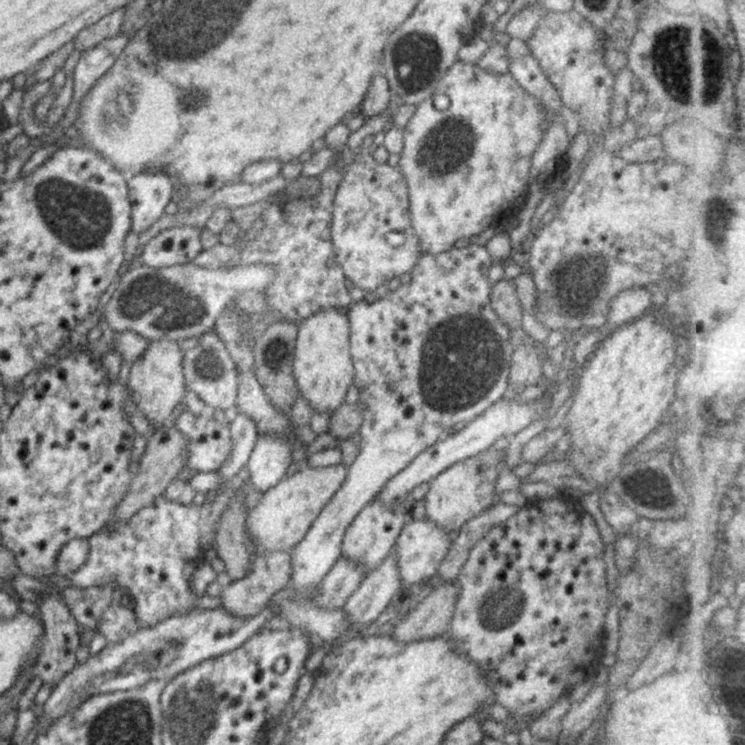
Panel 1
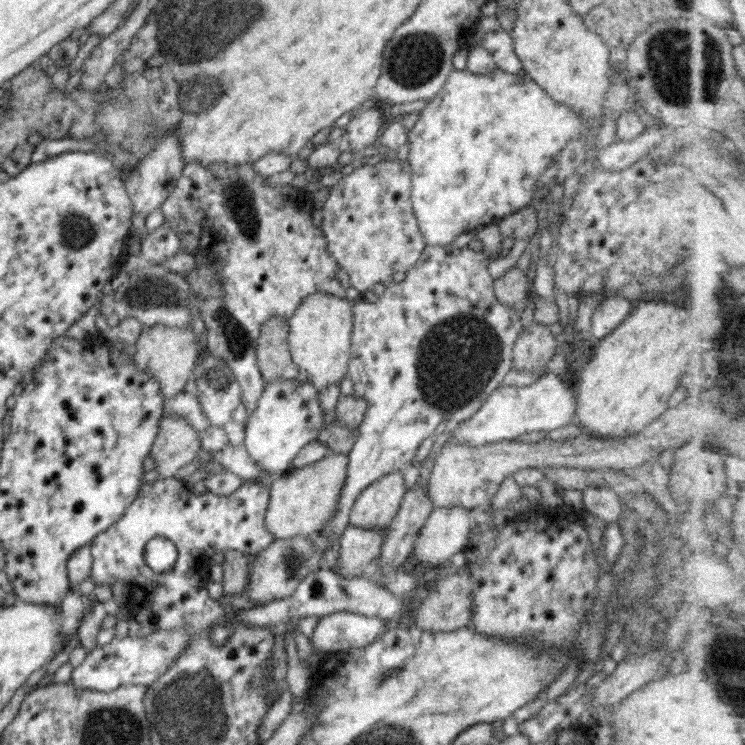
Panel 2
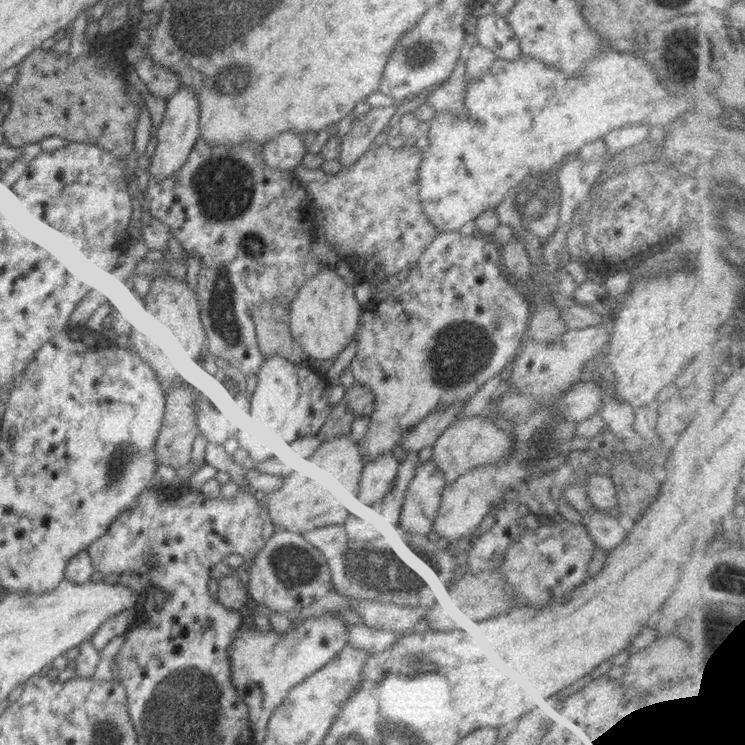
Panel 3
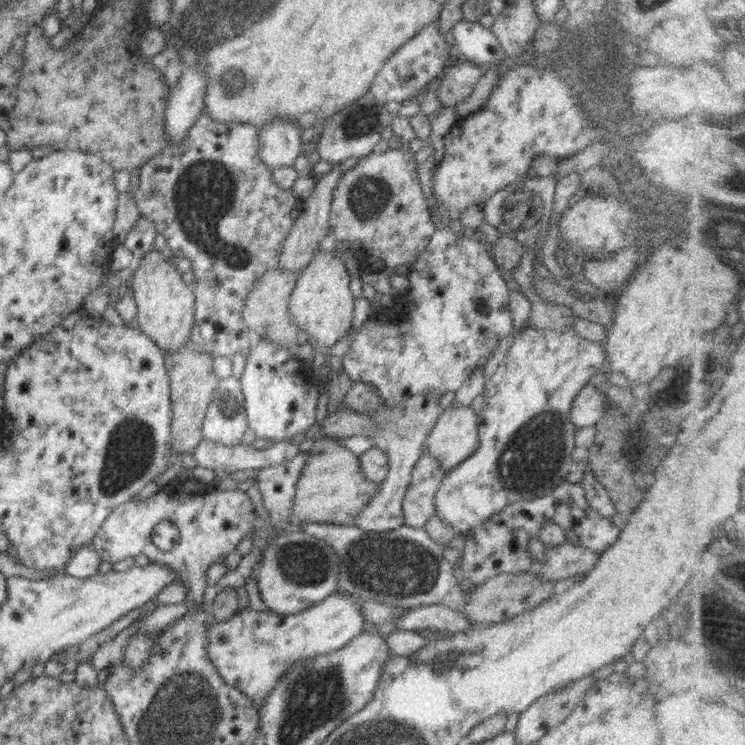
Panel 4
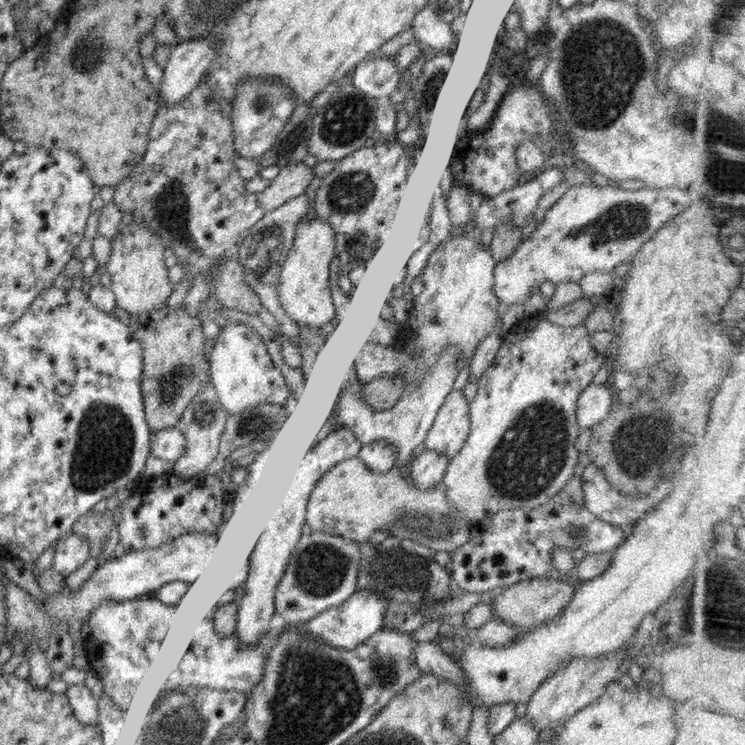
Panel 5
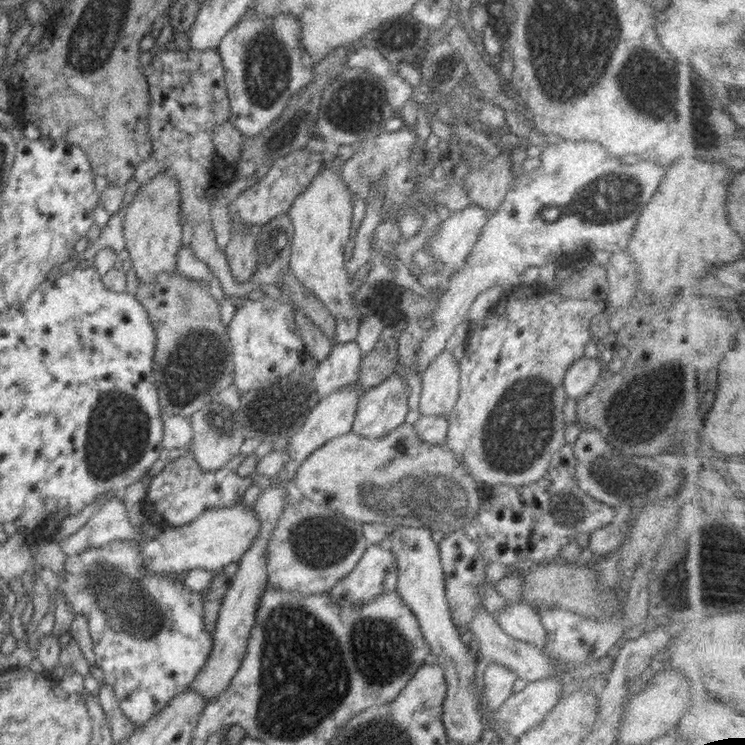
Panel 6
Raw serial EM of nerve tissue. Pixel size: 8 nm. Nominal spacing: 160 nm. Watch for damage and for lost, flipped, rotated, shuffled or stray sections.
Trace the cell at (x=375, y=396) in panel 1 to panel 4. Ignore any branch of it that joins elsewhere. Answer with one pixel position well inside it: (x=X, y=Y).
(x=460, y=310)

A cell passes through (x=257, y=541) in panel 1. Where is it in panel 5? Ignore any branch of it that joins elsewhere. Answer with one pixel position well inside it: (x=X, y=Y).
(x=349, y=500)

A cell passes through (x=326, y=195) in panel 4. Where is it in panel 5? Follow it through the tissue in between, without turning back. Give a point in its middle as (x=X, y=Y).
(x=263, y=251)

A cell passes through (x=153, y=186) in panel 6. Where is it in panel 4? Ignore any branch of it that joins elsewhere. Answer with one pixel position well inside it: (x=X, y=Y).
(x=166, y=306)

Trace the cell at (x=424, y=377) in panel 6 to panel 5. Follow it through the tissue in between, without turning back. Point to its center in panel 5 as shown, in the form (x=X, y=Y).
(x=450, y=430)

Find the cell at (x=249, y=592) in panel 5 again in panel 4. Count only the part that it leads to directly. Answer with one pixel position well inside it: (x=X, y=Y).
(x=277, y=484)

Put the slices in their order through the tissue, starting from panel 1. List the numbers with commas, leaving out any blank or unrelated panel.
1, 2, 3, 4, 5, 6

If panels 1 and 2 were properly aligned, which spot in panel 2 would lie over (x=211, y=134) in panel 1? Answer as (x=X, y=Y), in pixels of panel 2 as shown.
(x=211, y=134)

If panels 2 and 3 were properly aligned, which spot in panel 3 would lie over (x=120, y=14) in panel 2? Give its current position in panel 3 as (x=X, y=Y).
(x=126, y=7)

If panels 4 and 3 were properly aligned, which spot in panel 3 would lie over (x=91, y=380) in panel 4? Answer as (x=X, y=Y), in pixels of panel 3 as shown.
(x=84, y=387)

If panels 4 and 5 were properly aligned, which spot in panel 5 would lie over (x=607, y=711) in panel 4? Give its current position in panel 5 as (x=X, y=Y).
(x=609, y=712)

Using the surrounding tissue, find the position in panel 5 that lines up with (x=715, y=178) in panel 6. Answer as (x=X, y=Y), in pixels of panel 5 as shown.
(x=724, y=205)

